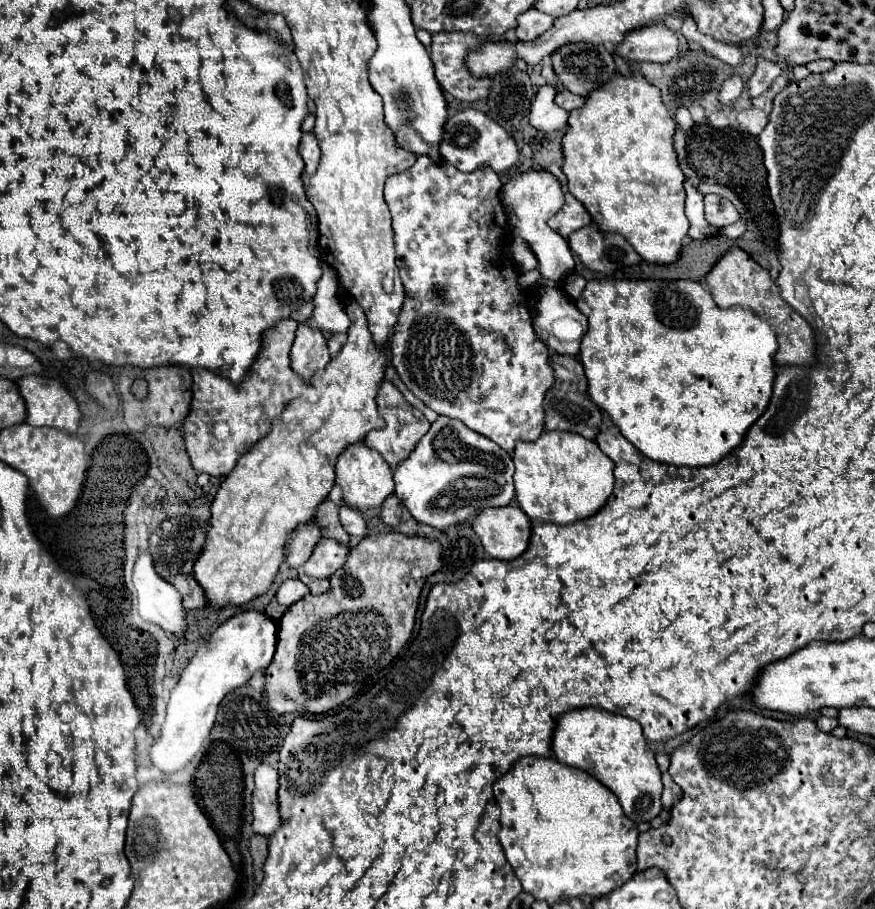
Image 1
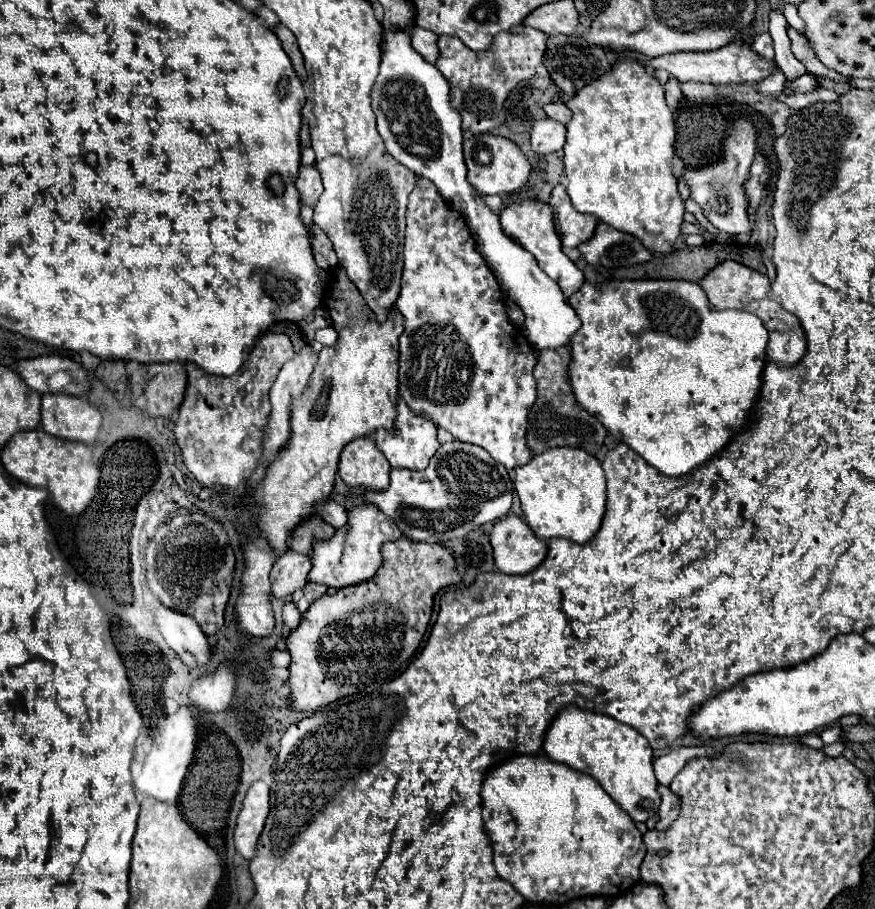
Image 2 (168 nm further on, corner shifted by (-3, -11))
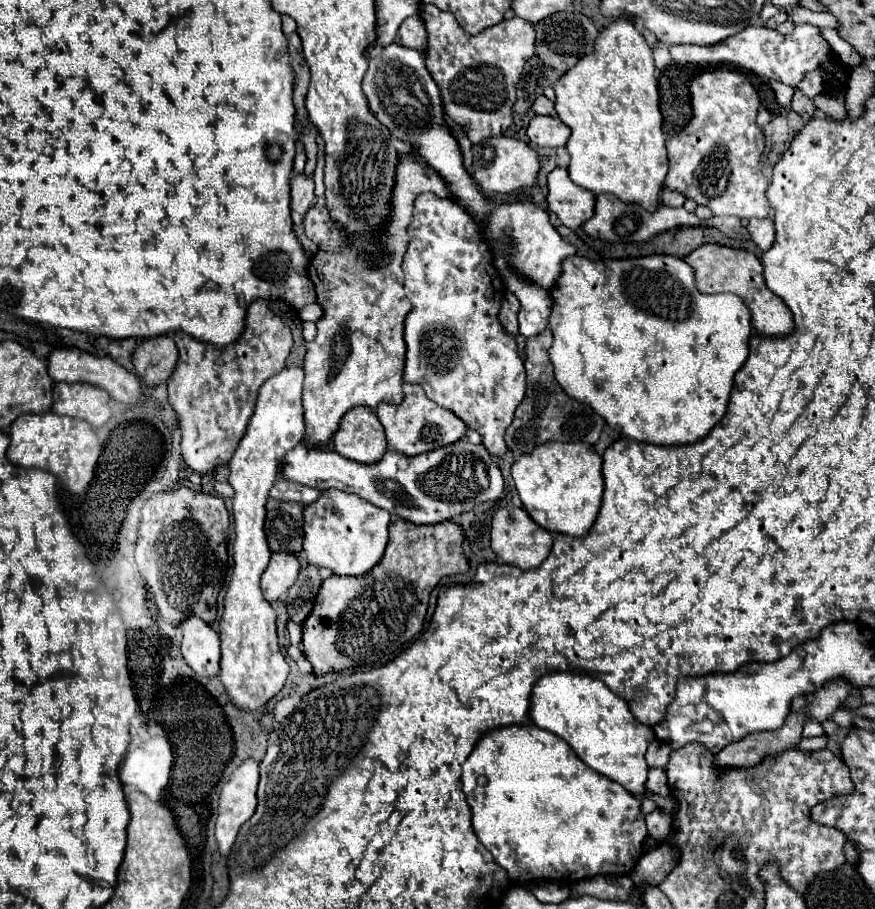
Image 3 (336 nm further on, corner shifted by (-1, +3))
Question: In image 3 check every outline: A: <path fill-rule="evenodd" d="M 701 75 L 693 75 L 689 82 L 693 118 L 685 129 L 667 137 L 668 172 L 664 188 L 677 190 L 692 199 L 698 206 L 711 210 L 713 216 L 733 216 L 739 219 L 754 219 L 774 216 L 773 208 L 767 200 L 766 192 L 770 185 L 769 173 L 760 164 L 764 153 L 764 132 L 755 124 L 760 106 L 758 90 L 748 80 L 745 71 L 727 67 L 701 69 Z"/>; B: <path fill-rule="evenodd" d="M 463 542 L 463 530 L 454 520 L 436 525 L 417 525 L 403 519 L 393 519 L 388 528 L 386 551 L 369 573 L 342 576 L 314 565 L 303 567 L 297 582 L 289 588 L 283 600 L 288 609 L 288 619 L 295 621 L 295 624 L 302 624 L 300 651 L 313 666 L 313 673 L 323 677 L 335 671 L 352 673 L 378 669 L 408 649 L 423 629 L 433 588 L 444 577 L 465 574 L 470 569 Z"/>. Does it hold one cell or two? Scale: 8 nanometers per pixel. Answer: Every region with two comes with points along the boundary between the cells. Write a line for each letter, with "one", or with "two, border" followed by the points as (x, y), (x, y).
A: one
B: two, border (332, 574), (320, 584), (311, 611), (303, 620), (303, 624)

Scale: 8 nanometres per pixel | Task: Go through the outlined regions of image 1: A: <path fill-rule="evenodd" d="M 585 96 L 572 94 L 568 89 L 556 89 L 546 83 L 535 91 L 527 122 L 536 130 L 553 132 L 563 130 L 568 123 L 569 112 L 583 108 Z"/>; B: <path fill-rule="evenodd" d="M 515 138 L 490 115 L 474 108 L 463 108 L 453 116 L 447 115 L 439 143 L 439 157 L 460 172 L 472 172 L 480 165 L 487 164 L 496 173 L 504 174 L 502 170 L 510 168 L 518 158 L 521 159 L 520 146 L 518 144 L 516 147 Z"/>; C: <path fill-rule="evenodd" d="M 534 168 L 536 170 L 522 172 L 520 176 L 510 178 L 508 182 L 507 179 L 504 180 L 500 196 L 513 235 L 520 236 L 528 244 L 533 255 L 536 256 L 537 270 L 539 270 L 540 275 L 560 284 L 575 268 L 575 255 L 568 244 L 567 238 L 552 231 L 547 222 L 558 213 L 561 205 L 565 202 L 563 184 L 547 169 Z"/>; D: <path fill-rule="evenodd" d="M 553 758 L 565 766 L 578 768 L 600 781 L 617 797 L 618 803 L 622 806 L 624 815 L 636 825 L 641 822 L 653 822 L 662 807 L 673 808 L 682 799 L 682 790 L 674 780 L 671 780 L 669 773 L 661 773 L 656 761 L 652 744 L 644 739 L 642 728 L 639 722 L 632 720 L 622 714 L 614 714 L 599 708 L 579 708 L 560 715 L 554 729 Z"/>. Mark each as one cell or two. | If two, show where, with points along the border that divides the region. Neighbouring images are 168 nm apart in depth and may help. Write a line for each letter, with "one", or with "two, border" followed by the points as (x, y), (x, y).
A: two, border (560, 89), (554, 100), (568, 112)
B: one
C: one
D: two, border (661, 773), (662, 792), (660, 800), (663, 806)

